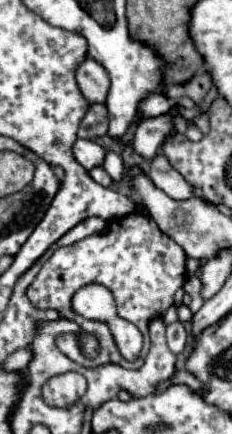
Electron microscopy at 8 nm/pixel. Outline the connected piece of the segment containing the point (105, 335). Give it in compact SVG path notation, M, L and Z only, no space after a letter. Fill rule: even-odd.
M134 212L126 218L112 220L108 230L102 234L88 236L76 244L58 248L50 260L44 262L40 268L38 276L34 282L28 286L27 297L36 308L55 309L60 312L62 318L78 322L82 332L94 334L100 342L100 354L96 358L86 358L80 350L80 340L76 334L64 334L56 338L58 348L78 364L86 368L94 368L106 362L116 362L124 368L140 368L148 348L150 348L150 338L148 338L148 322L156 316L160 316L168 306L174 304L174 292L182 288L186 280L186 252L170 238L166 236L152 218ZM88 284L102 284L107 287L118 306L118 316L132 322L144 336L144 346L142 352L136 360L128 362L122 358L118 346L114 344L112 332L106 322L96 322L96 320L86 320L80 314L72 310L71 299L76 290Z

